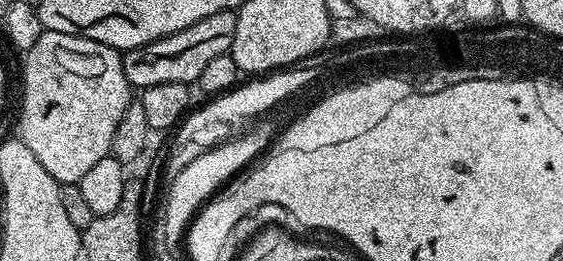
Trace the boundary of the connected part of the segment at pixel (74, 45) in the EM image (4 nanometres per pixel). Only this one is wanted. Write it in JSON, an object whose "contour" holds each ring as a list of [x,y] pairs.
{"contour":[[[50,29],[42,31],[39,40],[35,42],[35,47],[31,47],[23,55],[23,61],[25,61],[25,90],[21,93],[21,119],[19,115],[21,133],[19,133],[19,140],[27,143],[27,147],[31,147],[35,159],[39,159],[39,163],[43,163],[47,175],[51,175],[56,181],[60,181],[62,185],[78,184],[83,179],[83,175],[87,175],[87,170],[90,167],[95,167],[95,163],[99,163],[99,159],[110,156],[113,140],[115,139],[115,127],[119,127],[119,119],[123,119],[123,111],[127,111],[127,107],[131,104],[131,97],[129,97],[131,86],[127,75],[123,71],[121,58],[122,54],[118,50],[107,47],[95,39],[87,39],[70,33],[60,33]]]}

